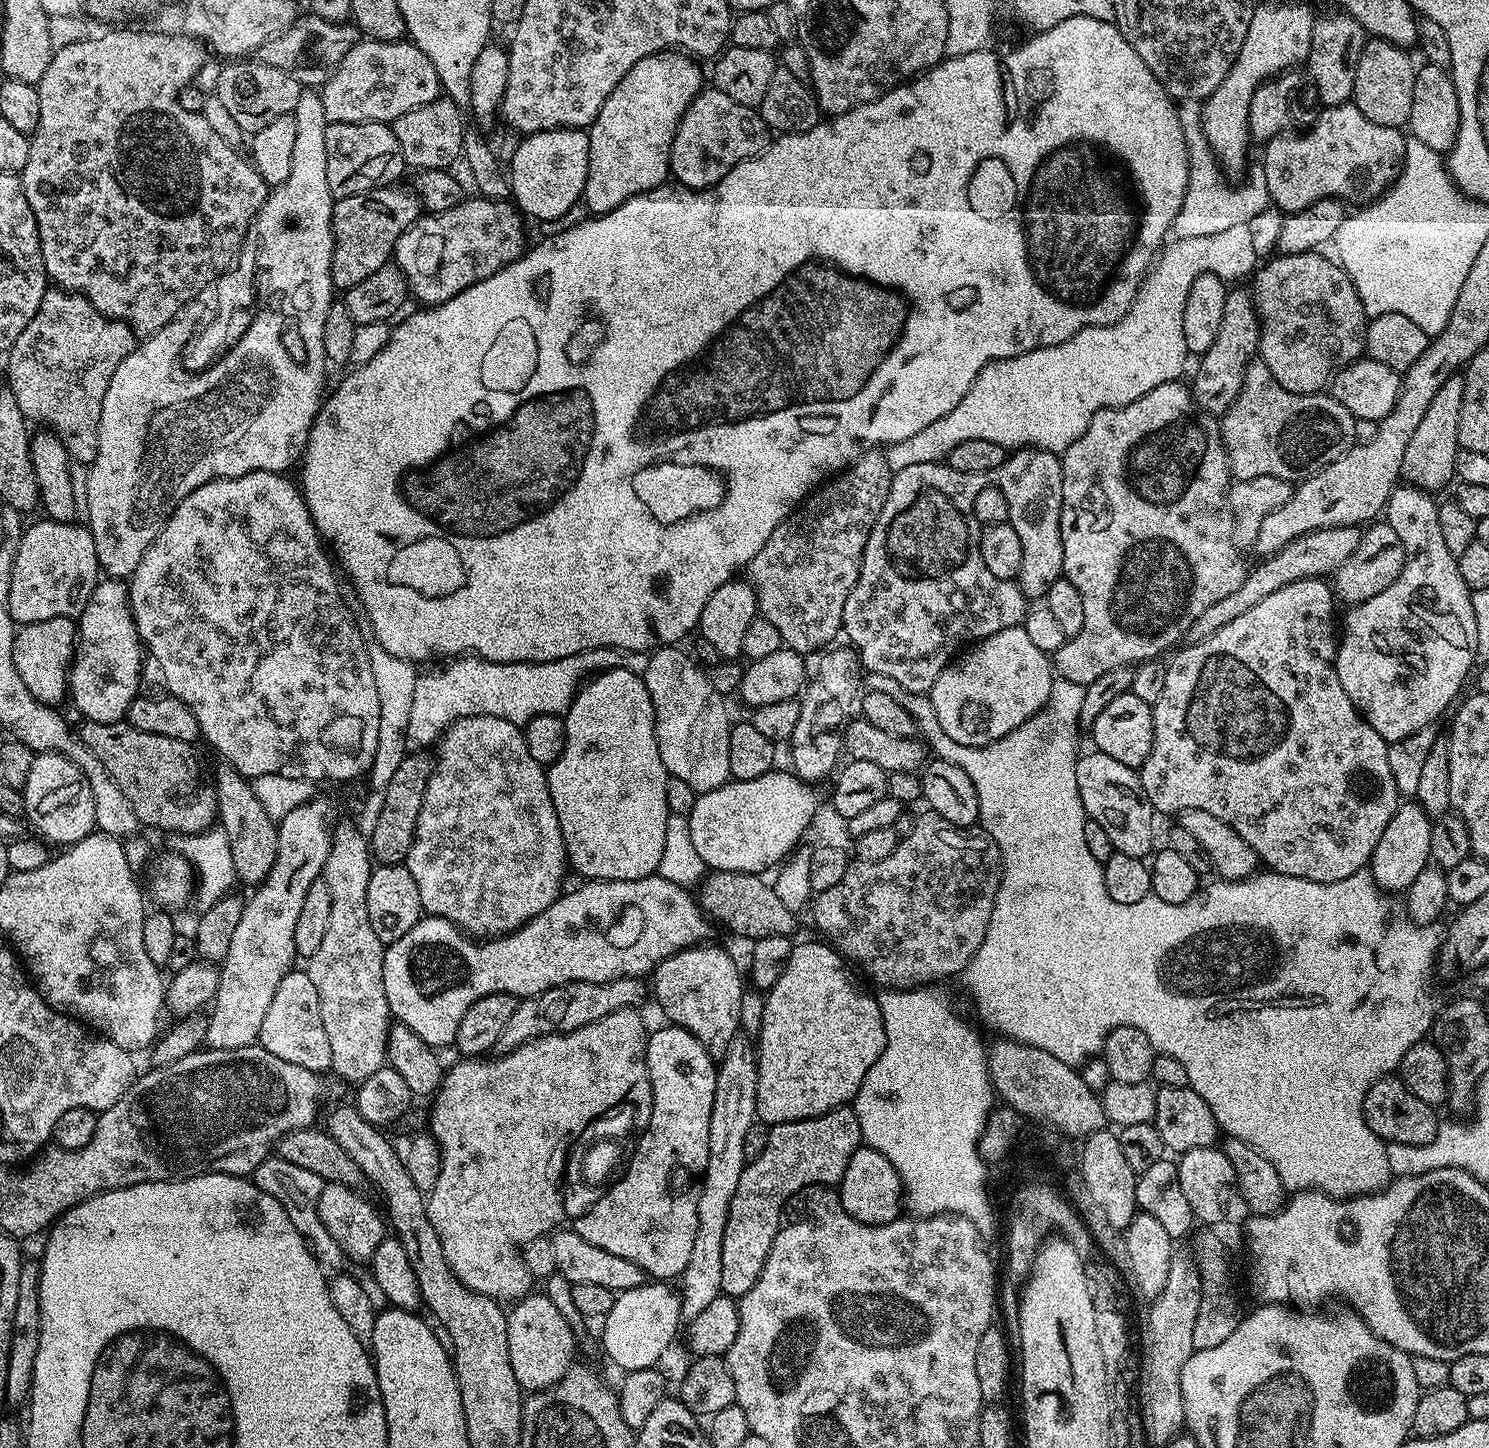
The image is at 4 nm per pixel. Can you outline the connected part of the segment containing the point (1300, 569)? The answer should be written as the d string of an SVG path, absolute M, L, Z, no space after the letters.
M1351 524L1314 530L1294 538L1294 542L1282 546L1282 550L1278 550L1272 556L1263 557L1259 561L1261 564L1253 572L1251 569L1245 575L1242 586L1238 586L1238 590L1234 590L1234 594L1226 594L1226 598L1218 598L1218 602L1206 606L1206 610L1202 610L1202 614L1194 622L1194 626L1190 626L1186 637L1187 643L1197 644L1210 638L1210 634L1218 634L1218 630L1222 630L1222 626L1226 626L1229 622L1234 622L1234 618L1246 614L1246 610L1250 610L1250 606L1258 606L1258 602L1262 602L1262 598L1267 598L1269 594L1274 594L1274 590L1282 590L1282 586L1290 586L1290 582L1331 577L1346 562L1346 558L1350 558L1350 554L1354 554L1354 550L1358 550L1361 535L1361 529Z

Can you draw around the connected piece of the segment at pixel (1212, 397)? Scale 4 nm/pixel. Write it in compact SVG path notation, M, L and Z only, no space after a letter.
M1247 287L1235 288L1229 291L1226 298L1226 306L1222 310L1222 326L1218 326L1218 338L1214 338L1214 346L1210 346L1210 350L1199 357L1200 369L1196 377L1190 380L1196 405L1202 411L1213 414L1224 413L1234 398L1238 398L1249 363L1260 347L1260 319L1256 316L1252 293Z

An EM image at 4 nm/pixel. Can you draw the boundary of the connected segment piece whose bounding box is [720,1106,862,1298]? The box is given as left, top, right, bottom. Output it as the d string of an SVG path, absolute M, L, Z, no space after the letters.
M852 1106L835 1108L826 1114L815 1116L814 1118L791 1120L785 1124L774 1124L769 1127L766 1146L762 1150L762 1154L758 1154L753 1160L749 1160L748 1163L744 1165L742 1178L738 1178L738 1190L734 1190L734 1198L730 1198L730 1214L726 1218L726 1236L722 1238L722 1286L720 1287L720 1291L723 1295L733 1298L745 1296L750 1290L750 1286L754 1286L754 1282L758 1282L758 1274L762 1274L762 1266L770 1254L770 1246L782 1227L782 1219L780 1220L780 1215L784 1212L784 1203L786 1203L787 1200L799 1190L799 1188L808 1188L811 1184L824 1184L820 1186L839 1185L840 1180L843 1178L843 1174L846 1173L846 1166L847 1163L850 1162L850 1156L861 1147L862 1141L860 1139L860 1127L858 1126L856 1109Z

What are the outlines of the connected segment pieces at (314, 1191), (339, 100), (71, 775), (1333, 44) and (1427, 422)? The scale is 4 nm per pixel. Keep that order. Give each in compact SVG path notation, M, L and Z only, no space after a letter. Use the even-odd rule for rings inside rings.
M275 1154L269 1155L262 1165L262 1170L253 1172L250 1179L263 1192L270 1194L270 1198L278 1198L278 1202L282 1202L286 1214L290 1214L290 1222L294 1222L296 1229L308 1241L308 1246L315 1254L318 1266L324 1273L349 1267L350 1261L345 1256L342 1246L338 1246L330 1230L326 1230L322 1218L318 1218L318 1198L324 1189L325 1180L318 1178L318 1174L313 1174L310 1170L302 1170L302 1166L294 1166ZM331 1268L336 1269L331 1270Z
M362 38L342 58L338 70L319 89L329 124L334 122L374 122L391 125L393 120L441 99L442 89L434 62L418 46L402 40Z
M42 752L32 757L30 778L26 778L24 816L49 845L67 846L77 844L96 828L94 818L94 794L90 794L90 782L78 770L74 762L57 752Z
M1347 14L1339 15L1333 20L1317 19L1312 31L1310 54L1306 61L1307 79L1316 87L1316 92L1320 95L1324 106L1346 104L1351 101L1354 90L1354 74L1366 39L1363 26L1354 17Z
M1454 375L1446 382L1442 382L1442 388L1438 390L1438 394L1434 394L1430 406L1426 406L1422 423L1414 430L1414 435L1406 446L1406 454L1402 454L1400 475L1411 487L1420 488L1429 494L1436 494L1439 488L1453 483L1456 476L1456 457L1462 451L1458 442L1458 418L1462 414L1463 393L1463 375Z

